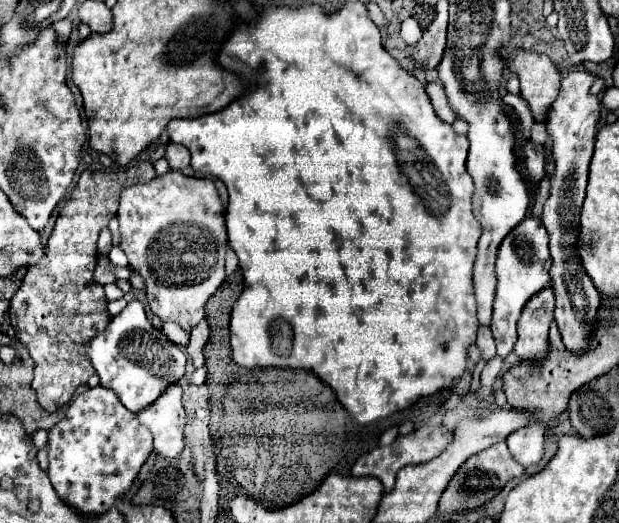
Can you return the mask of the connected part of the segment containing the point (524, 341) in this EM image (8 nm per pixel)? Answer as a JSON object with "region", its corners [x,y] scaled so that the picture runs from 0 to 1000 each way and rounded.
{"region":[[[884,547],[871,554],[845,589],[842,608],[835,616],[835,654],[832,677],[842,688],[874,692],[887,665],[887,620],[893,616],[897,566],[893,551]]]}

